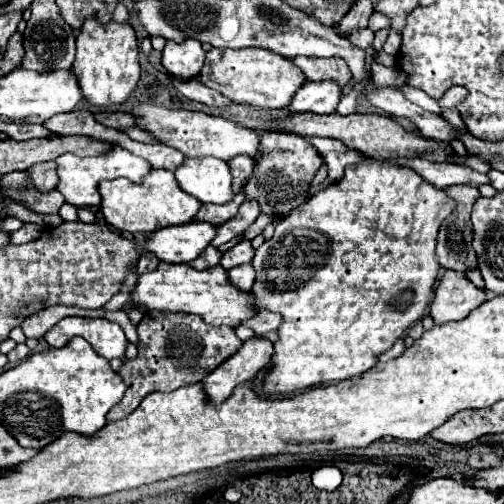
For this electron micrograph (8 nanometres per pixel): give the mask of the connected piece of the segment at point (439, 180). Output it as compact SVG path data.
M396 159L400 165L414 169L418 175L422 175L432 185L446 189L450 185L472 185L480 187L484 183L490 183L488 175L482 175L478 171L472 171L466 165L458 163L432 163L426 159Z

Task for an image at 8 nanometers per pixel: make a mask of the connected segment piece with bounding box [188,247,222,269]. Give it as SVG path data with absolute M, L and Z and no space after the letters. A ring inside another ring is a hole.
M208 247L208 251L204 251L204 255L200 255L200 259L196 259L196 263L188 263L188 265L194 269L200 269L200 267L210 269L220 263L220 257L222 257L222 253L216 247Z

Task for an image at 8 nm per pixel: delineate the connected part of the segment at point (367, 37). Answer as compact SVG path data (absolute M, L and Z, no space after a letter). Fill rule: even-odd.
M360 29L360 31L350 31L350 33L344 35L344 37L348 37L348 41L350 41L352 45L358 45L358 47L366 49L368 45L372 45L374 33L372 33L370 29Z

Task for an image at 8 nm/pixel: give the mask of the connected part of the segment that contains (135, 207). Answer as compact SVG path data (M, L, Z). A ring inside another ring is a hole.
M152 169L148 173L148 179L142 179L140 183L132 183L130 179L114 179L114 181L100 181L98 191L102 197L100 211L106 219L106 223L114 225L116 229L124 229L130 233L152 233L160 227L168 225L184 225L190 223L192 217L200 209L200 201L196 197L190 197L184 193L172 171L166 169Z

